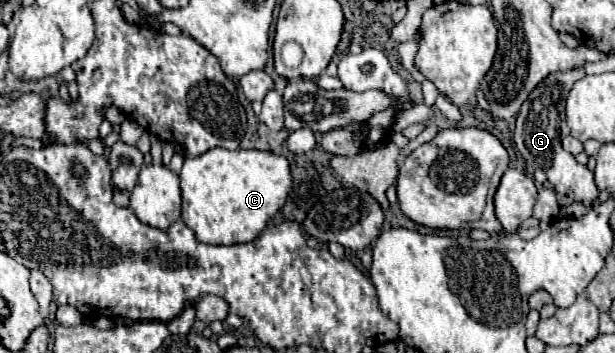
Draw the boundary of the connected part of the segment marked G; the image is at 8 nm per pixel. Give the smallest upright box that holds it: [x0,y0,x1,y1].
[513,68,599,206]

